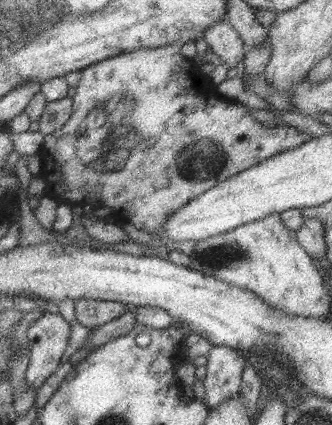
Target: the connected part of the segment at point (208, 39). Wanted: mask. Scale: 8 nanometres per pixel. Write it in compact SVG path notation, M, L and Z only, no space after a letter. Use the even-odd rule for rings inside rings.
M226 18L206 28L203 39L208 51L216 54L228 68L235 67L246 52L246 46Z

